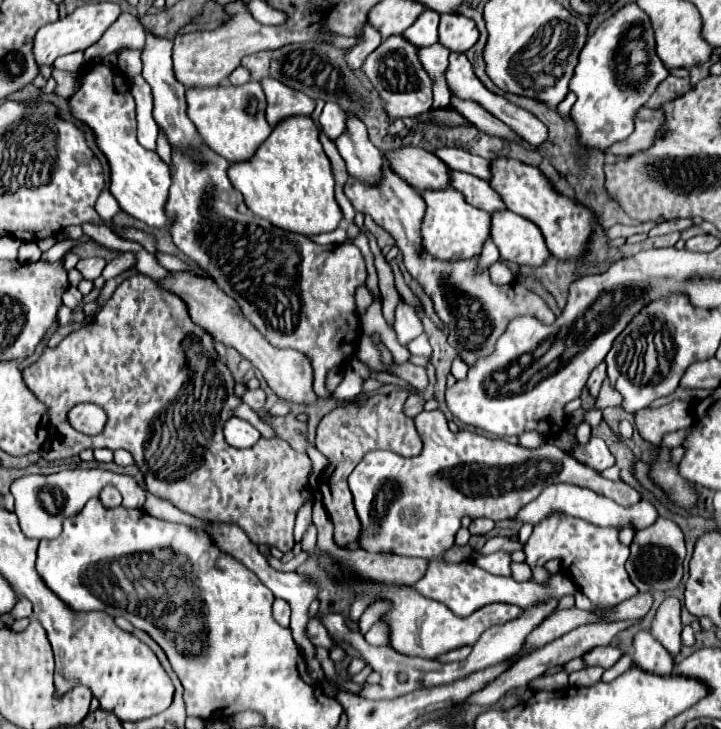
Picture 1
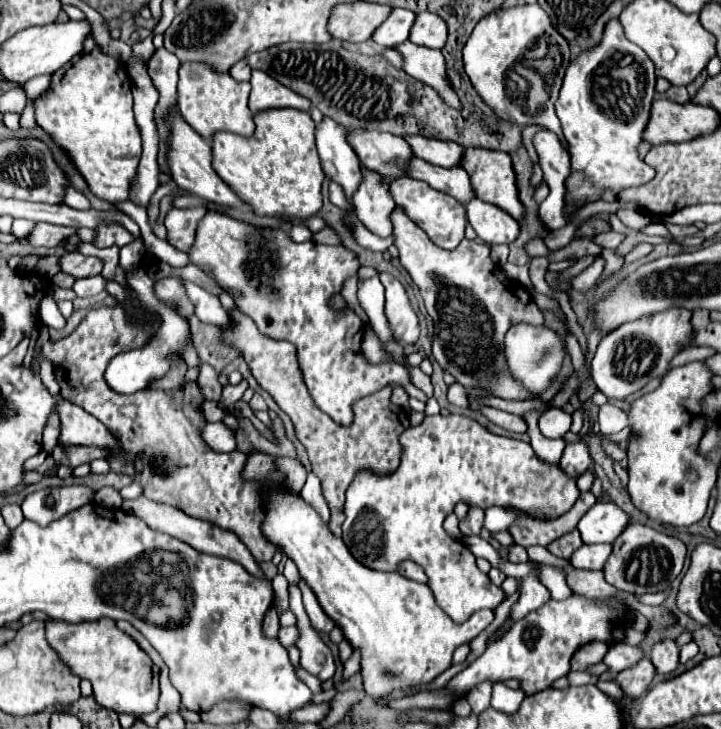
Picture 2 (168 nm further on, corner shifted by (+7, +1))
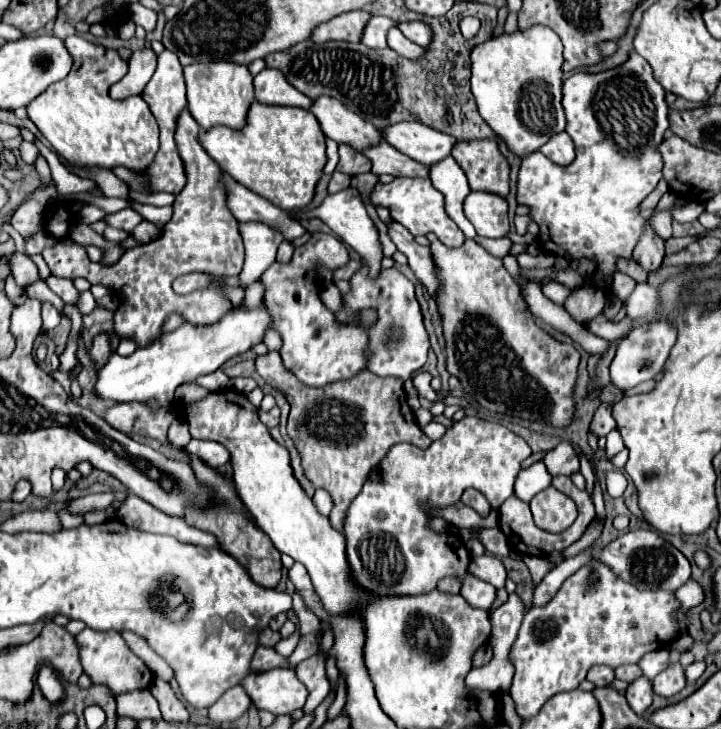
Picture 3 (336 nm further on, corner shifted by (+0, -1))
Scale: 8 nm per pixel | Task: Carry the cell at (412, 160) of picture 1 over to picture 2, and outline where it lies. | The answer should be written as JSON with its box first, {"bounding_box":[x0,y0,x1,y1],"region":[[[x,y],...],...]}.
{"bounding_box":[349,131,413,179],"region":[[[349,131],[349,141],[359,157],[359,161],[389,179],[405,177],[409,159],[413,157],[409,143],[403,137],[381,131]]]}

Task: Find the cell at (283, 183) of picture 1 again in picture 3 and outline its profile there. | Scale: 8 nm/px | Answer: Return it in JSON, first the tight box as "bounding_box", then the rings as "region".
{"bounding_box":[200,101,326,211],"region":[[[254,101],[246,119],[246,127],[240,131],[216,125],[200,133],[200,145],[236,183],[258,193],[276,207],[292,211],[308,205],[326,163],[326,137],[320,131],[316,117],[308,109]]]}

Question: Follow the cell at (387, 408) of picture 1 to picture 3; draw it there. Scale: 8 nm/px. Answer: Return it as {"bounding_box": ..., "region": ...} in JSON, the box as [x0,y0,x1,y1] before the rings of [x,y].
{"bounding_box":[256,351,432,531],"region":[[[270,351],[266,357],[256,357],[256,371],[288,399],[288,435],[298,449],[304,475],[312,481],[314,489],[326,489],[330,493],[334,507],[328,519],[338,531],[342,531],[348,503],[360,493],[368,473],[394,443],[408,441],[420,447],[432,443],[416,425],[416,417],[406,403],[406,391],[398,379],[380,379],[370,371],[360,371],[356,377],[340,381],[338,391],[312,389],[288,373],[276,351]]]}

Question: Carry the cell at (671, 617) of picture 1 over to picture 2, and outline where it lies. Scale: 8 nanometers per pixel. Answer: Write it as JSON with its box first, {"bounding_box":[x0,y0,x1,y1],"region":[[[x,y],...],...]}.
{"bounding_box":[649,639,679,673],"region":[[[661,639],[661,641],[653,643],[649,657],[651,657],[657,673],[671,673],[679,665],[679,647],[673,639]]]}

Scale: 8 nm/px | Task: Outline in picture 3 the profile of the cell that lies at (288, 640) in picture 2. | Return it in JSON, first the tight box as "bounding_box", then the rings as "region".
{"bounding_box":[258,629,282,647],"region":[[[262,629],[260,631],[260,635],[258,635],[258,639],[260,639],[260,645],[264,645],[264,647],[274,647],[282,637],[280,637],[280,633],[278,631],[272,631],[272,629]]]}

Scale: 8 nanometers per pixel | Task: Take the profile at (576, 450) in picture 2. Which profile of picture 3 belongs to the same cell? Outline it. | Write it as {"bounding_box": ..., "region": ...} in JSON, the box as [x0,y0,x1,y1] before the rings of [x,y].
{"bounding_box":[542,443,580,477],"region":[[[558,443],[552,451],[548,451],[544,455],[542,463],[546,465],[546,469],[548,469],[548,473],[552,477],[556,477],[556,475],[572,475],[574,471],[580,469],[578,455],[568,443]]]}

